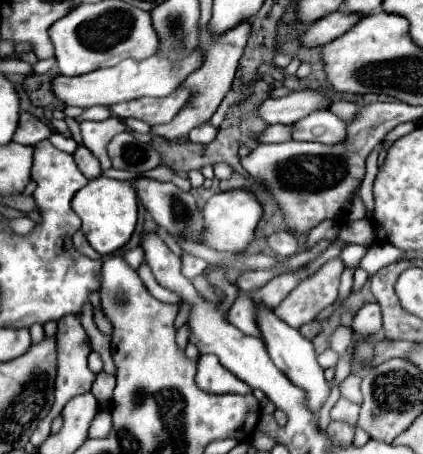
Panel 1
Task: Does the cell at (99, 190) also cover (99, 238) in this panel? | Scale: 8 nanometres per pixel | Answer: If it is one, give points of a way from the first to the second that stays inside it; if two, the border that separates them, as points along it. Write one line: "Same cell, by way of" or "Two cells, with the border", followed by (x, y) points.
Same cell, by way of (110, 214)

